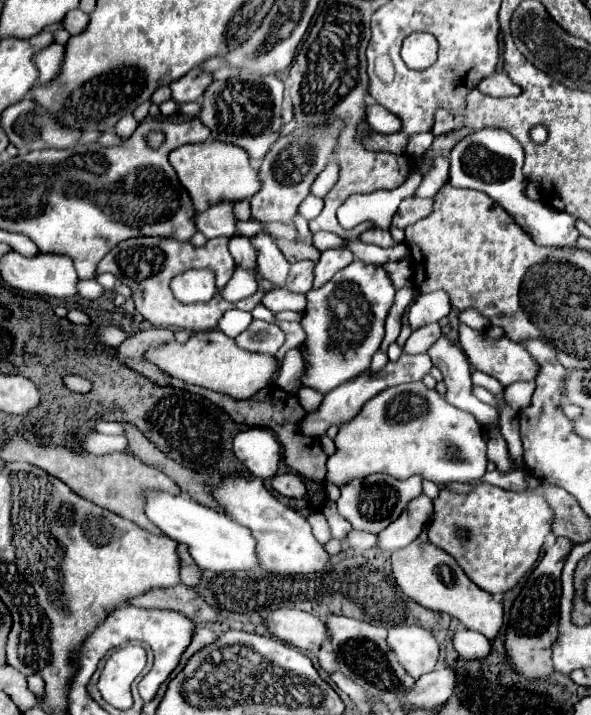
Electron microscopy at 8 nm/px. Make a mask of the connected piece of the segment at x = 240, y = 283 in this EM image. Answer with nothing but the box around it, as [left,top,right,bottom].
[222,268,258,302]

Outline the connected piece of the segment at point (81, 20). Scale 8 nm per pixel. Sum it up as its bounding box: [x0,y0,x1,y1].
[64,10,90,36]

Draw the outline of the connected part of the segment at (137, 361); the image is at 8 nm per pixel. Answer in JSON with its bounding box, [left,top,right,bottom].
[118,328,188,388]

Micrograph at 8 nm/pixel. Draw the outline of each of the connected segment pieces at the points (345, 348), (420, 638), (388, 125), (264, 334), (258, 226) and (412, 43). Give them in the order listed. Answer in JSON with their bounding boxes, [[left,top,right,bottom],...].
[[300,260,394,394],[388,624,440,680],[366,100,402,134],[236,320,284,354],[236,221,263,237],[401,33,438,70]]

